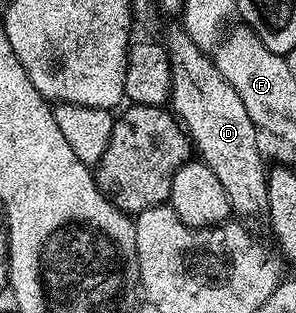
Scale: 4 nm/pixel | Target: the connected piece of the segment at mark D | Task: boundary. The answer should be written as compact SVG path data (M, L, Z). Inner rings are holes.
M178 29L170 33L166 39L163 39L163 46L169 53L169 64L171 65L171 89L169 90L169 103L174 115L181 121L187 134L189 134L189 142L192 150L199 154L200 162L206 163L211 169L211 173L215 173L215 177L219 177L219 185L223 185L223 193L227 193L229 198L229 206L234 212L237 211L241 215L257 215L267 212L267 163L261 160L261 151L257 148L257 135L259 136L258 127L251 121L251 117L247 117L247 109L243 109L243 101L239 101L239 93L235 93L235 89L231 89L231 85L227 85L227 81L223 77L223 73L219 73L216 62L206 52L195 45L195 41L190 37L189 32L184 29Z

